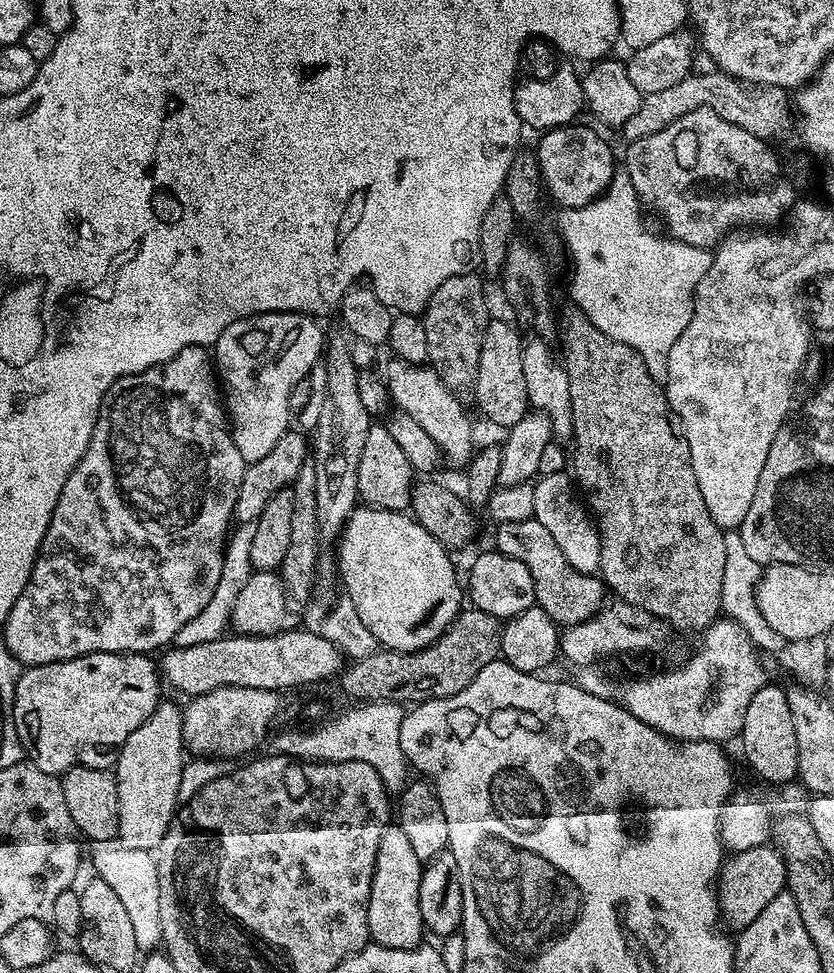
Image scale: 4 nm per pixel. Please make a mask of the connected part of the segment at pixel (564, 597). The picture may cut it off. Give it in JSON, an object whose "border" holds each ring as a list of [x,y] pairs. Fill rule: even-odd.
{"border":[[[535,518],[522,522],[506,522],[496,524],[495,551],[506,554],[510,558],[518,558],[526,570],[530,570],[530,578],[534,578],[536,604],[554,618],[561,629],[567,630],[576,624],[586,622],[595,616],[606,603],[606,585],[599,575],[582,573],[566,560],[566,554],[554,542],[554,535]]]}

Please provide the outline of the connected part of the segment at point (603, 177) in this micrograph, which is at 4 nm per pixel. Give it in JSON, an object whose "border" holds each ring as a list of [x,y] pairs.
{"border":[[[573,122],[559,128],[550,128],[539,137],[540,145],[534,148],[536,161],[540,163],[540,178],[544,182],[544,191],[549,197],[560,203],[561,209],[581,208],[594,202],[604,194],[610,186],[612,176],[618,170],[618,160],[612,157],[612,148],[592,128],[587,128],[581,122]]]}

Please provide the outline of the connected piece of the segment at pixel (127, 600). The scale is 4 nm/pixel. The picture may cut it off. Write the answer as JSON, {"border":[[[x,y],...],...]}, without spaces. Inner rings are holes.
{"border":[[[187,348],[156,368],[118,378],[118,382],[110,386],[100,404],[100,413],[94,422],[94,434],[90,434],[90,446],[86,446],[86,454],[82,454],[78,466],[74,466],[74,470],[66,478],[62,494],[58,494],[58,506],[54,506],[54,514],[50,518],[46,538],[42,538],[40,553],[36,555],[26,590],[18,594],[18,602],[14,602],[2,626],[2,639],[9,654],[20,660],[24,666],[31,666],[73,660],[85,656],[87,652],[152,654],[155,653],[155,648],[167,649],[175,641],[178,630],[182,630],[182,626],[186,626],[190,618],[198,618],[206,602],[214,598],[214,590],[218,586],[218,578],[224,565],[226,541],[234,524],[235,503],[238,502],[245,467],[242,454],[238,454],[238,446],[234,446],[230,421],[222,403],[221,389],[218,387],[218,373],[205,349]]]}

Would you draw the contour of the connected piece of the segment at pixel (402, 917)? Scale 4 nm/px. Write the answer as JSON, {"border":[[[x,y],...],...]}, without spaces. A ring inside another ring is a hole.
{"border":[[[390,826],[378,842],[378,858],[370,888],[370,906],[368,907],[368,934],[371,943],[381,944],[394,950],[415,948],[426,936],[422,922],[422,910],[418,906],[419,887],[422,886],[422,874],[425,865],[414,854],[406,833],[399,826]]]}

